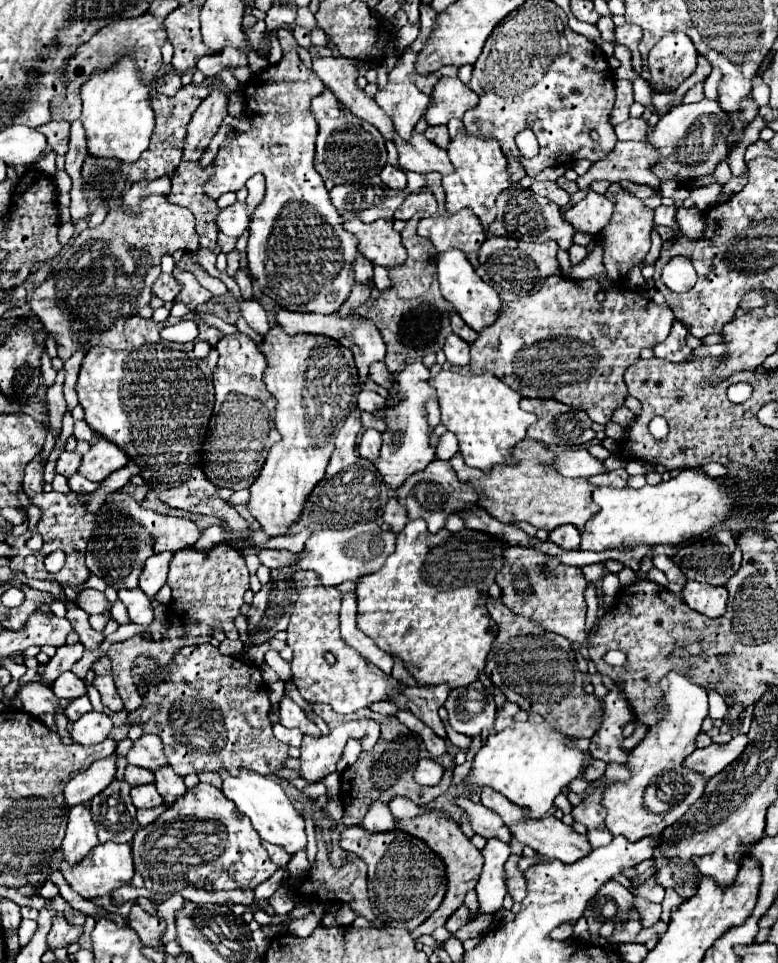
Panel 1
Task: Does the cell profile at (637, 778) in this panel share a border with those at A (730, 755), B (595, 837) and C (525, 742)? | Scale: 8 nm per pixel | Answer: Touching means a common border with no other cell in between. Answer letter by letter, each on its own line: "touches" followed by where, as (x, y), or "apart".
A: touches (692, 769)
B: touches (609, 832)
C: apart

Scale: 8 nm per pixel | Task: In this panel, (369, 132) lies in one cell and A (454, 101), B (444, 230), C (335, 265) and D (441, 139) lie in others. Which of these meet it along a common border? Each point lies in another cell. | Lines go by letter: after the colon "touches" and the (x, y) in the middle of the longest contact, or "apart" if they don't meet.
A: apart
B: apart
C: touches (316, 135)
D: apart

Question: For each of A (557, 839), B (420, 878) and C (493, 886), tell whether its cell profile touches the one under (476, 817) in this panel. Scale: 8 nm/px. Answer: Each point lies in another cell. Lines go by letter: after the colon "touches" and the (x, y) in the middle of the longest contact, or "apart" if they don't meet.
A: touches (500, 816)
B: apart
C: touches (499, 839)

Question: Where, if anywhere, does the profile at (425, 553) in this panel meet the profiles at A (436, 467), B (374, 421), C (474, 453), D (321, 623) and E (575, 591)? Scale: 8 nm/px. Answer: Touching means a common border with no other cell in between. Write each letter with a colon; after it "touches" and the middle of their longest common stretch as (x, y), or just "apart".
A: touches (426, 525)
B: apart
C: apart
D: touches (435, 685)
E: touches (501, 566)

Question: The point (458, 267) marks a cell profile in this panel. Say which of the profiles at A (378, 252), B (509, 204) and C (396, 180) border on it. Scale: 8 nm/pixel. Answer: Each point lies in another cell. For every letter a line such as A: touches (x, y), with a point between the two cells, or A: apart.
A: apart
B: apart
C: apart

